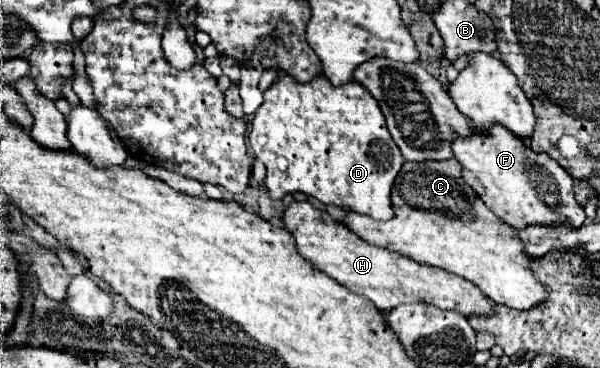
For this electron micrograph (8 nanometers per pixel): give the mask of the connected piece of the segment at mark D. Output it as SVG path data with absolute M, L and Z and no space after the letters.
M280 75L266 91L250 125L250 147L266 165L266 187L274 199L302 191L324 205L352 207L374 219L390 219L390 189L404 163L386 129L378 101L354 79L334 87L324 75L308 83Z

